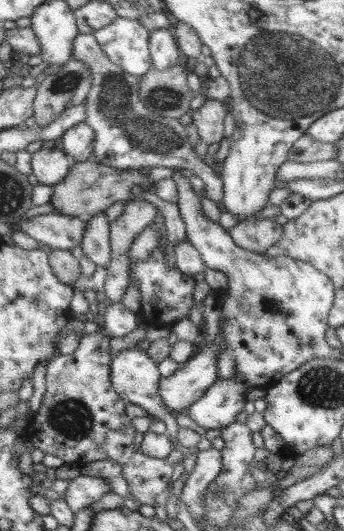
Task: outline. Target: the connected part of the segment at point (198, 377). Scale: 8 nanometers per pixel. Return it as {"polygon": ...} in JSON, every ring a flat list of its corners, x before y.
{"polygon":[[222,316,215,340,207,341,201,338,193,356,187,362,182,363,176,373,171,374,171,376,167,378,160,378,161,402,163,402,163,408,165,408,169,414,185,413,189,409,189,406,199,400,199,398,205,394,205,391,217,381,217,353,219,353,221,347,227,348,227,342,225,342,225,338,223,338]]}

